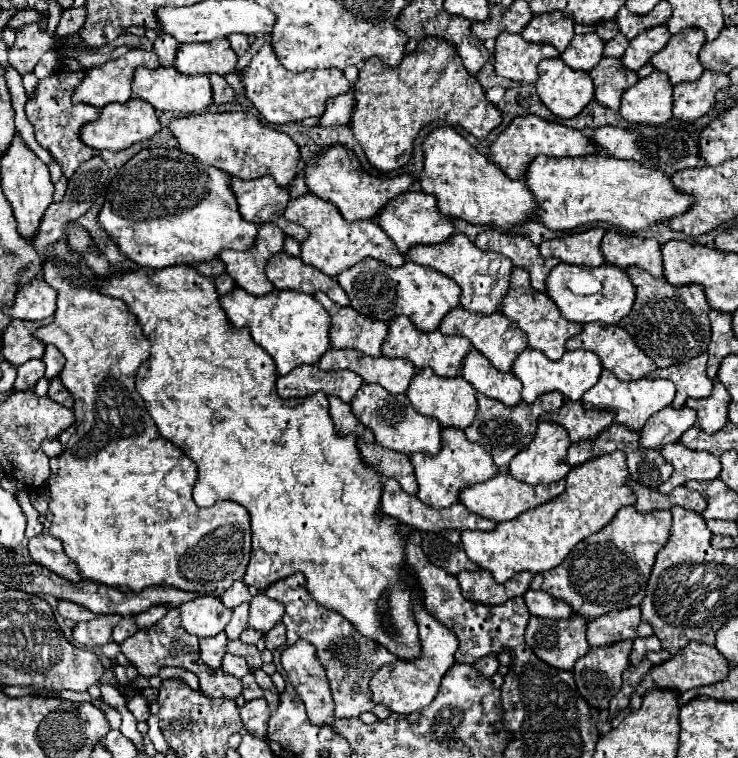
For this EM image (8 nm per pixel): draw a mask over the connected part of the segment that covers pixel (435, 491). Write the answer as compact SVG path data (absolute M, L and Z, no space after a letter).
M443 428L441 430L441 450L437 456L427 454L413 454L411 464L415 468L415 478L419 484L417 498L431 508L447 508L459 500L463 488L469 488L479 482L487 482L497 476L497 466L487 450L469 442L465 432L459 428Z

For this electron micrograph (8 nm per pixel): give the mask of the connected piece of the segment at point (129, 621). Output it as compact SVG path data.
M123 616L121 622L119 622L119 624L115 626L115 630L113 630L113 640L115 640L117 644L121 644L125 638L133 636L137 630L139 630L139 628L137 628L137 624L135 624L135 616Z

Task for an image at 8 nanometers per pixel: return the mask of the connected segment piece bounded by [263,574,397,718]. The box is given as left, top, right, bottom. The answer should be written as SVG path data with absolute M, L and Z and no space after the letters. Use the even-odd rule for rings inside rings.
M301 574L277 580L269 588L265 588L263 594L267 594L269 598L285 604L285 614L283 614L283 620L281 620L285 624L285 628L287 628L285 648L295 644L301 638L309 640L317 648L319 660L325 666L329 686L331 686L331 692L333 692L335 716L337 718L359 718L363 712L373 710L375 702L371 698L367 698L371 694L369 686L367 686L367 680L375 674L377 668L395 662L397 656L391 654L379 642L361 636L351 626L351 622L343 620L343 616L339 616L337 612L319 606L311 598L309 590L305 588L305 576L301 576ZM343 622L345 622L345 632L343 632Z

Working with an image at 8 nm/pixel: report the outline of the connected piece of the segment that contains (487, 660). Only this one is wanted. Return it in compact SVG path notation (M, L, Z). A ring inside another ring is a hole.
M489 654L489 656L485 656L485 658L479 658L473 666L475 666L475 670L477 670L481 676L489 678L489 676L493 676L493 674L497 672L499 662L497 662L497 656L495 656L495 654Z

